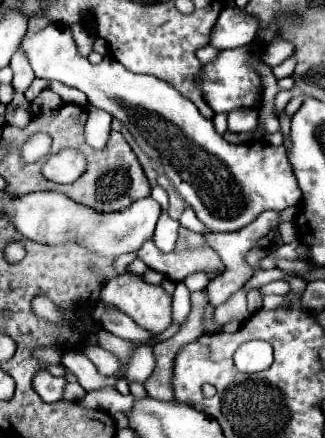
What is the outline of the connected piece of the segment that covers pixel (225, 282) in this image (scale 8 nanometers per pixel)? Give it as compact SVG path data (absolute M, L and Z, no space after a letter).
M264 211L256 221L242 227L240 231L234 231L234 233L208 233L206 235L206 243L220 255L220 261L224 263L222 275L216 277L214 281L210 281L208 287L206 287L212 307L224 305L252 277L254 269L246 263L246 255L254 247L270 247L274 243L274 237L276 237L278 223L280 223L280 213L278 211Z

